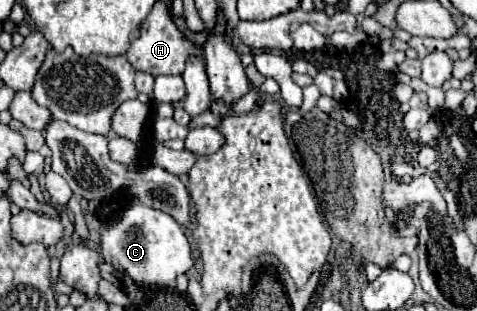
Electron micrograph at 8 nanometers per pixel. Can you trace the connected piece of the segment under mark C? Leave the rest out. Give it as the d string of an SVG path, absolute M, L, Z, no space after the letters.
M132 203L128 209L120 213L116 221L110 221L102 229L102 255L108 259L118 271L134 279L142 285L160 285L160 287L176 287L176 275L186 273L192 267L192 251L186 239L184 229L164 211L156 211L144 203Z

